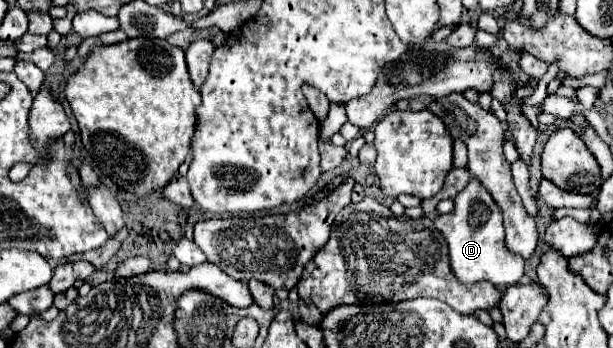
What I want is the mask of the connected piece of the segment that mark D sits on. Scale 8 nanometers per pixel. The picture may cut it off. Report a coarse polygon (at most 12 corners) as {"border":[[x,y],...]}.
{"border":[[475,178],[435,220],[459,282],[505,288],[525,260]]}

